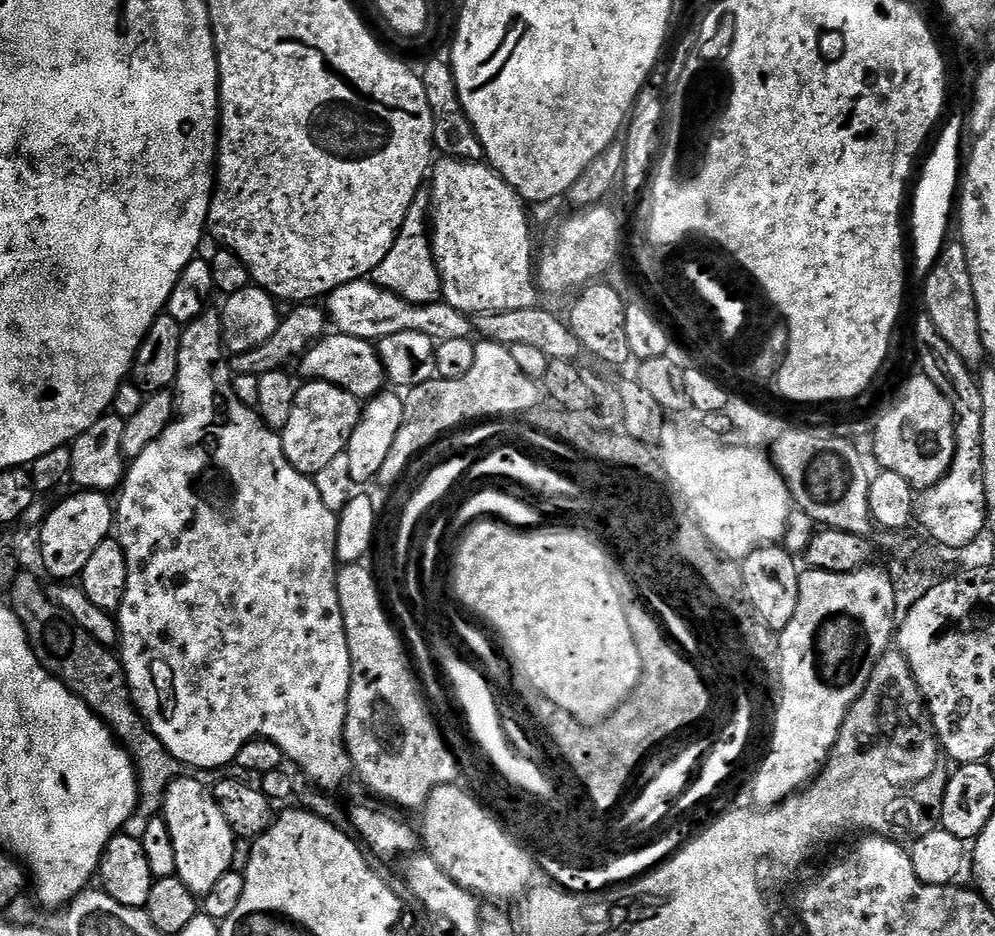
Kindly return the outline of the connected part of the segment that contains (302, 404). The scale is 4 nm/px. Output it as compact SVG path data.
M308 380L304 384L301 383L296 389L294 410L290 410L290 422L286 422L282 433L284 453L290 466L294 466L294 470L298 470L303 476L319 477L319 472L326 471L339 456L341 459L345 455L350 438L360 421L361 411L361 401L357 400L354 394L350 394L330 382Z

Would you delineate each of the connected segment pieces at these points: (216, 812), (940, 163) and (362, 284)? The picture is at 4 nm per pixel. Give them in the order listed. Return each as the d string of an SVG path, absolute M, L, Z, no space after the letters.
M187 774L168 785L162 815L170 830L170 838L174 838L176 875L191 892L202 898L214 890L218 878L222 878L222 874L233 867L232 859L236 856L238 837L232 831L230 822L226 822L211 791L207 787L204 789L202 781L191 780Z
M956 118L950 121L939 138L932 154L929 156L921 174L919 171L912 195L914 202L910 204L910 242L914 244L916 260L914 266L918 275L927 275L944 247L947 238L946 230L950 220L950 212L954 210L956 195L962 174L962 152L960 156L960 138L962 122Z
M368 278L346 282L346 286L338 286L338 290L334 290L325 299L324 308L331 327L336 327L333 329L339 335L373 342L379 342L390 334L402 334L410 330L418 330L418 334L426 334L437 342L450 338L469 338L473 335L471 319L454 306L443 302L411 304L392 292L379 288Z

